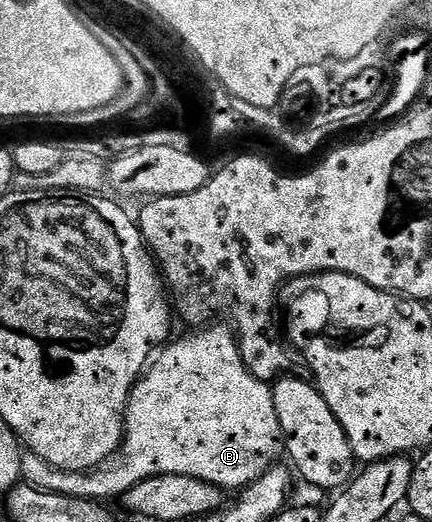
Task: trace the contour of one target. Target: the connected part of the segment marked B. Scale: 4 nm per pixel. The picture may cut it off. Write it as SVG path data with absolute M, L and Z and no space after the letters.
M211 324L206 328L196 329L194 332L187 332L184 338L176 337L174 340L168 341L152 357L148 367L139 375L139 381L131 390L130 396L127 398L127 414L123 417L123 443L119 446L119 453L114 458L108 458L102 466L96 466L94 470L82 470L81 472L73 472L72 470L58 470L56 466L50 466L45 460L41 460L41 456L27 452L24 453L21 460L21 478L22 481L28 482L33 488L41 488L45 492L57 492L61 496L69 496L77 500L93 500L94 502L106 503L107 498L122 499L125 492L129 492L129 488L133 488L138 482L144 482L150 478L156 478L162 474L176 474L177 476L193 476L197 480L205 480L209 484L222 488L224 491L234 492L242 491L244 488L256 482L263 474L267 473L272 466L280 461L281 455L285 450L285 439L281 432L281 424L277 420L277 408L273 408L273 392L271 386L266 382L257 380L257 376L253 376L253 372L249 372L249 368L245 368L245 360L239 351L239 340L234 333L226 325Z

